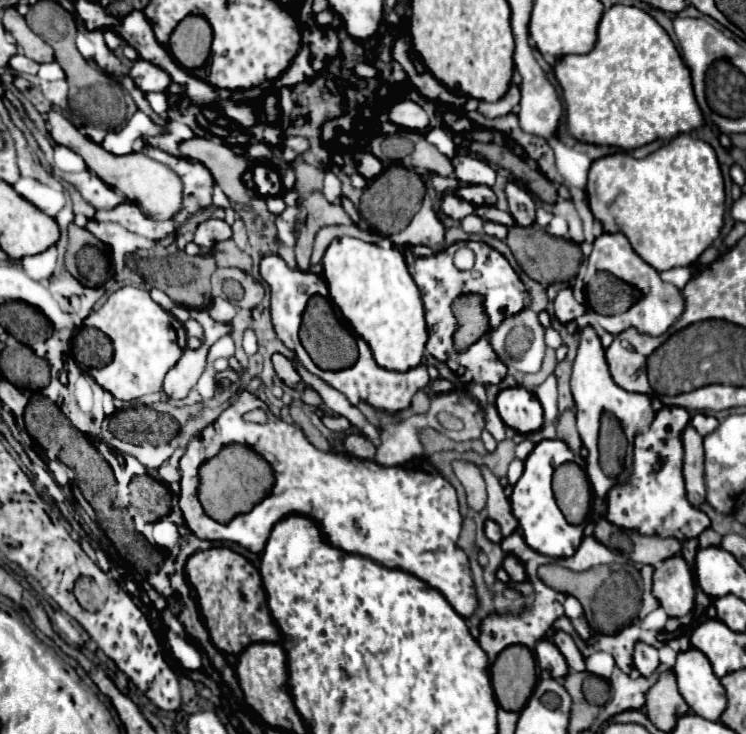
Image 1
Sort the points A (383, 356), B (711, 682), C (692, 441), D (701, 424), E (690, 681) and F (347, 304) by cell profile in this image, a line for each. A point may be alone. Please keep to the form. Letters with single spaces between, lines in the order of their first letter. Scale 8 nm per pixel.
A F
B E
C
D

